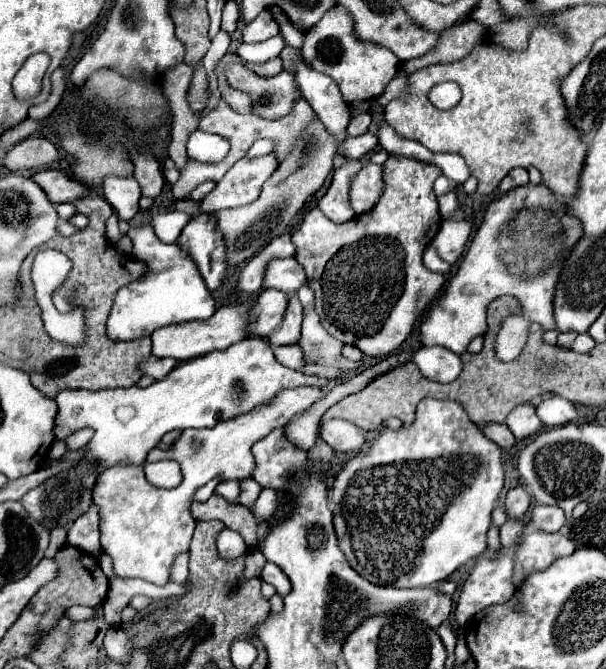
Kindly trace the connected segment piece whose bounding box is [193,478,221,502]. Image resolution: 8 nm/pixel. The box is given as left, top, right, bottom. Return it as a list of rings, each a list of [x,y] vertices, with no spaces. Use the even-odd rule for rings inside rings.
[[[215,478],[209,481],[206,485],[200,487],[193,497],[193,502],[200,501],[204,502],[207,501],[213,494],[216,486],[221,482],[219,478]]]

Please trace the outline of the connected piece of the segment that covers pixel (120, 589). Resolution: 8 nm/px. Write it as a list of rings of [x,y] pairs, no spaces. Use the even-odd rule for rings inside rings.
[[[110,579],[110,589],[104,601],[106,621],[110,625],[118,625],[120,613],[128,607],[130,599],[136,595],[146,595],[156,601],[168,601],[174,597],[182,597],[184,593],[186,593],[186,583],[168,583],[164,587],[158,587],[142,579]]]

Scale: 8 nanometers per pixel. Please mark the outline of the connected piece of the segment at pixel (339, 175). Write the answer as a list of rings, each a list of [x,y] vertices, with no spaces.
[[[348,159],[348,163],[340,169],[334,169],[334,175],[332,175],[332,183],[326,191],[326,195],[318,201],[318,207],[322,209],[322,213],[334,221],[334,223],[344,223],[344,221],[350,221],[354,219],[354,211],[350,207],[350,197],[348,197],[348,191],[350,191],[350,185],[352,185],[352,179],[354,175],[360,171],[360,161],[356,159]]]

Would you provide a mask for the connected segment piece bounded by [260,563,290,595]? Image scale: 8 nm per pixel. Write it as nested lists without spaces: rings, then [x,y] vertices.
[[[266,563],[260,577],[262,577],[264,581],[272,583],[280,595],[288,595],[288,593],[290,593],[290,581],[288,581],[288,577],[282,573],[282,569],[278,569],[278,565]]]

